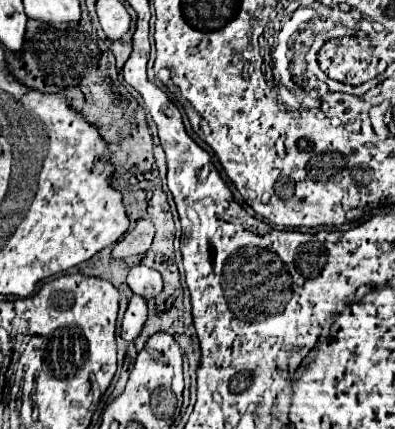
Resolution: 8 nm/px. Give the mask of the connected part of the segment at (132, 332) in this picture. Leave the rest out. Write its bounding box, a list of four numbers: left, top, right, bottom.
[121,294,147,340]

